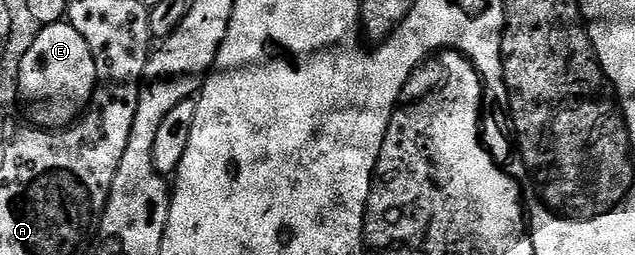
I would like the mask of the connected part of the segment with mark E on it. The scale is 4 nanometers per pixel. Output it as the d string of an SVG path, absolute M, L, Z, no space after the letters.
M65 21L44 26L19 68L19 101L29 112L28 120L38 129L50 131L72 126L88 109L96 88L95 59L83 35Z

